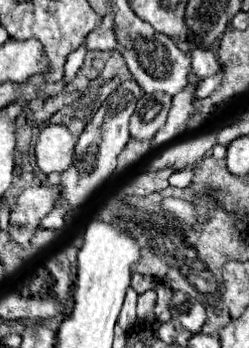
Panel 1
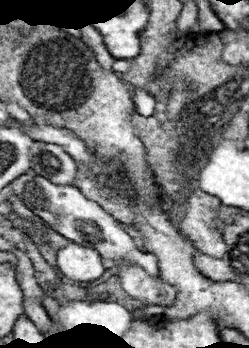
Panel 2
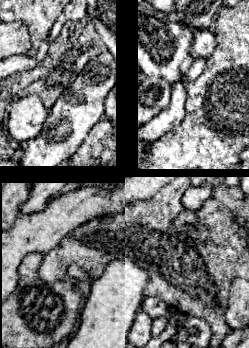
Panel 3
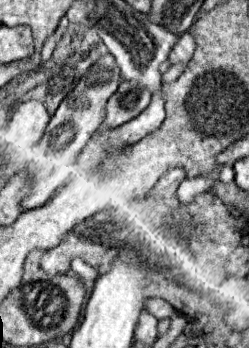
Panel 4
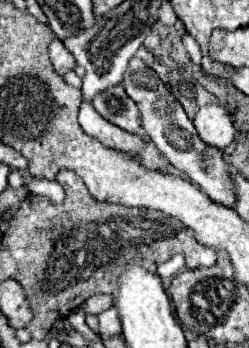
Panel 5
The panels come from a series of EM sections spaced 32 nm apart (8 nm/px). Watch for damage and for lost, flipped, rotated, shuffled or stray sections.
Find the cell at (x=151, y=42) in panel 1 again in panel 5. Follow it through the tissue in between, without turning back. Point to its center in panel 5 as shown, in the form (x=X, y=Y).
(x=104, y=51)

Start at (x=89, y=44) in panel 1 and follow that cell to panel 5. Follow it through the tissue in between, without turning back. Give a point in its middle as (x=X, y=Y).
(x=166, y=16)

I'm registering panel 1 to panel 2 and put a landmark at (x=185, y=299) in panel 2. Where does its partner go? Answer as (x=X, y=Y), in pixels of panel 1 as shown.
(x=14, y=253)

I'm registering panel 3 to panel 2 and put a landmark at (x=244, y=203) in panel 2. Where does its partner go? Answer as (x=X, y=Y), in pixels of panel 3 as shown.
(x=93, y=302)

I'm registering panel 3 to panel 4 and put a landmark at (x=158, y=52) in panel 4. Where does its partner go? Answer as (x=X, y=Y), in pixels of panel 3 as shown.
(x=177, y=51)

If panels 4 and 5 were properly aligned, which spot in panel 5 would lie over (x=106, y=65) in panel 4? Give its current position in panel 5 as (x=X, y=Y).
(x=136, y=69)

